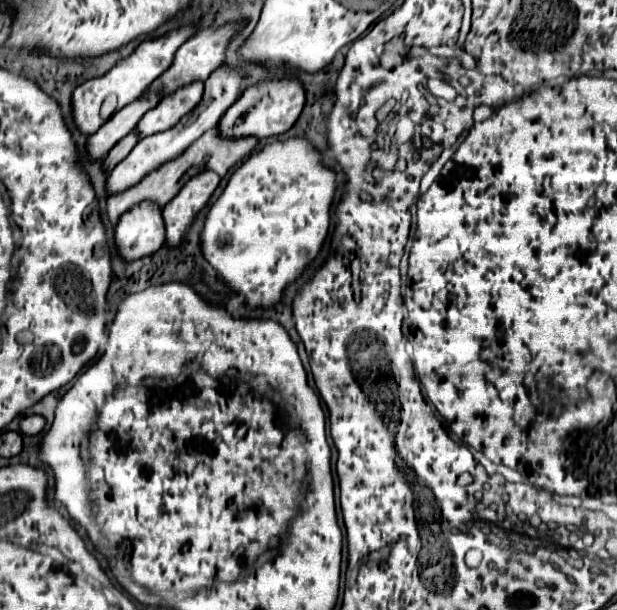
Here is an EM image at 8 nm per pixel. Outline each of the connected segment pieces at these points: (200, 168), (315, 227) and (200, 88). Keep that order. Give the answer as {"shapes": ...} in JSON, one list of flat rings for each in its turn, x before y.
{"shapes":[[[214,128,212,132,208,130,208,132,202,134,202,136,198,138,198,142,194,142,180,158,176,158,176,162,164,164,160,170,156,170,156,174,148,174,148,178,144,178,144,182,140,182,140,186,132,186,132,190,126,190,124,194,116,194,116,196,108,198,108,202,106,202,106,214,108,214,110,224,116,226,118,220,120,220,120,216,122,216,124,212,128,212,130,208,138,206,138,204,144,202,144,200,154,202,154,204,162,210,162,208,180,192,180,188,182,188,190,178,194,178,196,174,200,174,200,172,204,172,204,170,214,170,218,176,226,176,226,172,228,172,236,162,244,160,244,158,252,152,254,146,256,146,256,140,252,140,252,138,242,138,242,140,236,140,236,142,224,142,224,140,216,134,216,128]],[[304,138,266,144,250,156,228,180,222,196,212,202,202,230,202,252,216,274,240,292,250,306,270,306,280,300,288,282,298,278,306,264,316,258,330,226,330,204,336,190,336,174,322,164,316,148]],[[196,82,192,86,180,88,176,94,162,98,158,106,148,110,138,122,138,126,134,128,138,140,176,126,176,122,180,122,186,114,190,114,198,106,198,102,202,100,202,92,204,92,204,84]]]}

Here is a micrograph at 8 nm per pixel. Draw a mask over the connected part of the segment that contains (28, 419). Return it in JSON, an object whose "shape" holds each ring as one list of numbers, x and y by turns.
{"shape":[[28,414,28,416,24,416,24,418,20,420,20,430,22,430,24,434,34,436,34,434,42,432,44,424,46,424,46,420,44,420,42,416,38,416,38,414]]}

